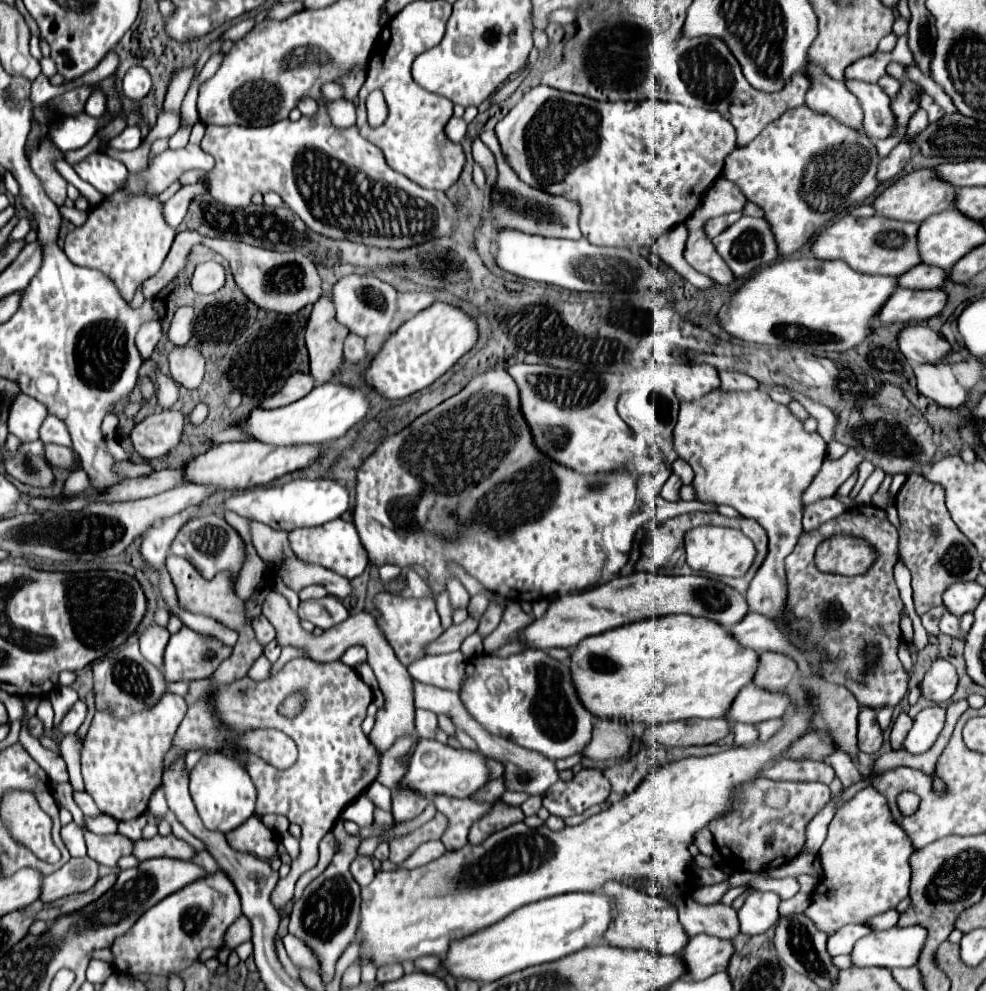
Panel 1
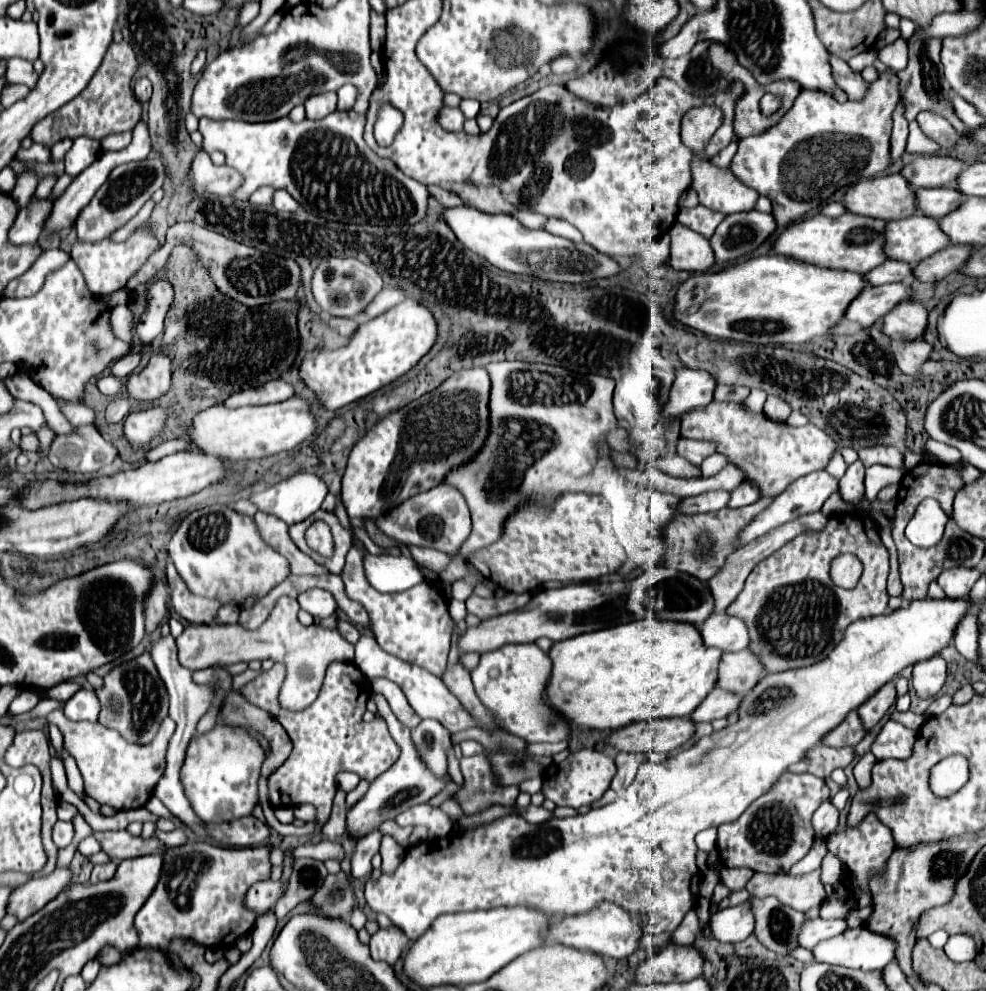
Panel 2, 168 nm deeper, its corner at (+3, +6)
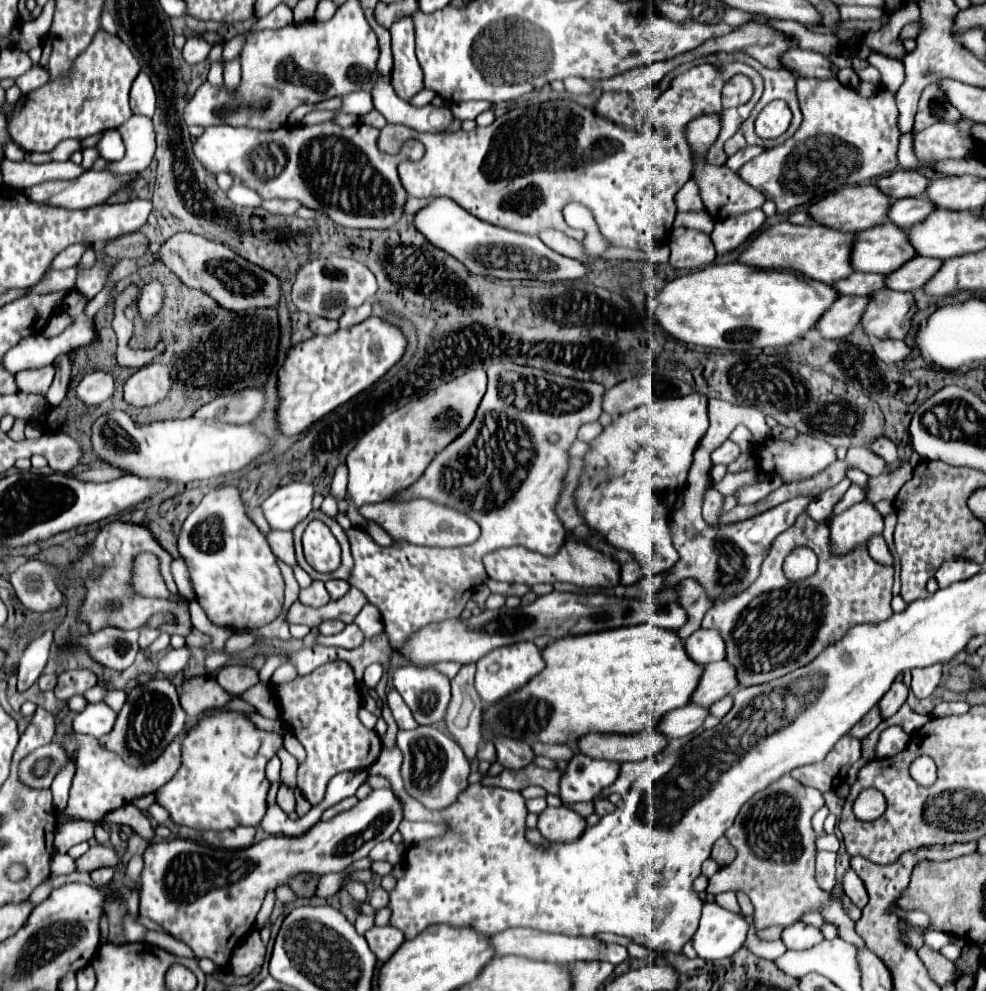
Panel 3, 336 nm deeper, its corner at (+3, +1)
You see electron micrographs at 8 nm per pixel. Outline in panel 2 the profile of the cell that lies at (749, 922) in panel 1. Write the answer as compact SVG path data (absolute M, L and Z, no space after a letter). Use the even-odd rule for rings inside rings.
M751 900L733 908L717 910L711 916L711 930L713 938L717 938L719 942L735 944L745 940L755 930L755 914Z

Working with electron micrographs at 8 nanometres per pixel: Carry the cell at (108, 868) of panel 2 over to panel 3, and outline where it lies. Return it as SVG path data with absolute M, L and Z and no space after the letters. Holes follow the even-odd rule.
M105 867L105 869L95 869L95 871L91 871L91 879L93 879L93 883L97 885L97 887L105 887L107 883L111 883L111 879L113 879L113 869L111 867Z

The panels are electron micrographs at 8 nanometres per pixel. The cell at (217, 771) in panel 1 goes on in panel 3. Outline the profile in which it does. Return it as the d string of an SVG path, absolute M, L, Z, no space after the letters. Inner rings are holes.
M217 711L213 715L201 717L181 739L181 753L183 763L175 777L157 789L155 801L167 809L169 819L175 825L183 825L197 831L223 831L233 829L239 825L253 825L257 827L267 809L267 791L271 787L265 767L271 757L283 747L283 737L273 731L263 731L253 725L253 721L245 713L235 711Z

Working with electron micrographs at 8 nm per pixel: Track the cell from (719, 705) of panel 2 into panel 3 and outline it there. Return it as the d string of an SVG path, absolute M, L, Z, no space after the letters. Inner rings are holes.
M689 703L687 707L679 707L679 709L663 715L663 719L655 727L655 731L663 733L667 739L687 737L703 725L705 717L707 717L707 709Z

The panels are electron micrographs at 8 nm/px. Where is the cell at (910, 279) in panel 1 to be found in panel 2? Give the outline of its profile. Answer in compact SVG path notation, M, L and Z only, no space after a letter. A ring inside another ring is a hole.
M887 260L883 266L877 266L875 270L871 270L869 274L865 274L867 282L873 286L879 284L889 284L889 282L913 282L915 274L913 274L911 264L907 262L899 262L899 260Z

